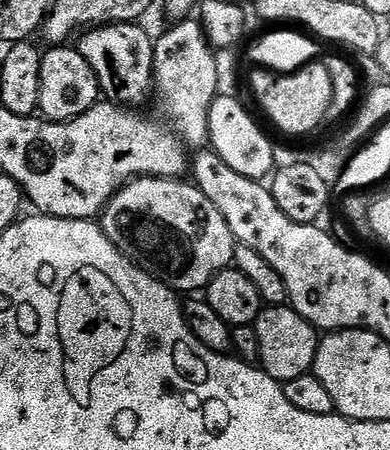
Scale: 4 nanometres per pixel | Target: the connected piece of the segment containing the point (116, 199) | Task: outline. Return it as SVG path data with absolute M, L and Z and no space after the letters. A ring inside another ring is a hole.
M154 175L134 177L114 193L105 210L99 216L99 226L109 240L138 267L144 267L150 275L166 283L178 293L197 293L208 287L220 271L234 262L235 240L223 213L207 201L204 193L184 178L160 179Z

